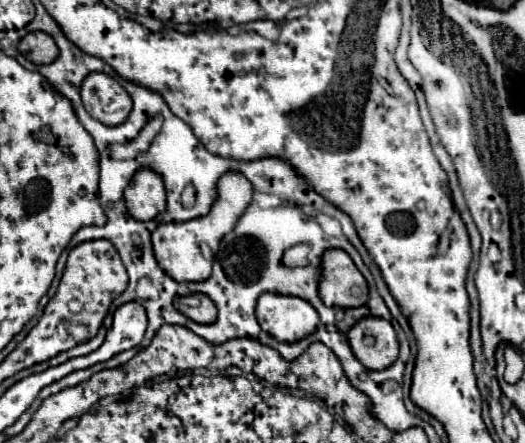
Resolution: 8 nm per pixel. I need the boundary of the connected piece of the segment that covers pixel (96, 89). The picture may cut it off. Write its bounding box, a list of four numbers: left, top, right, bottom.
[81,73,131,125]

